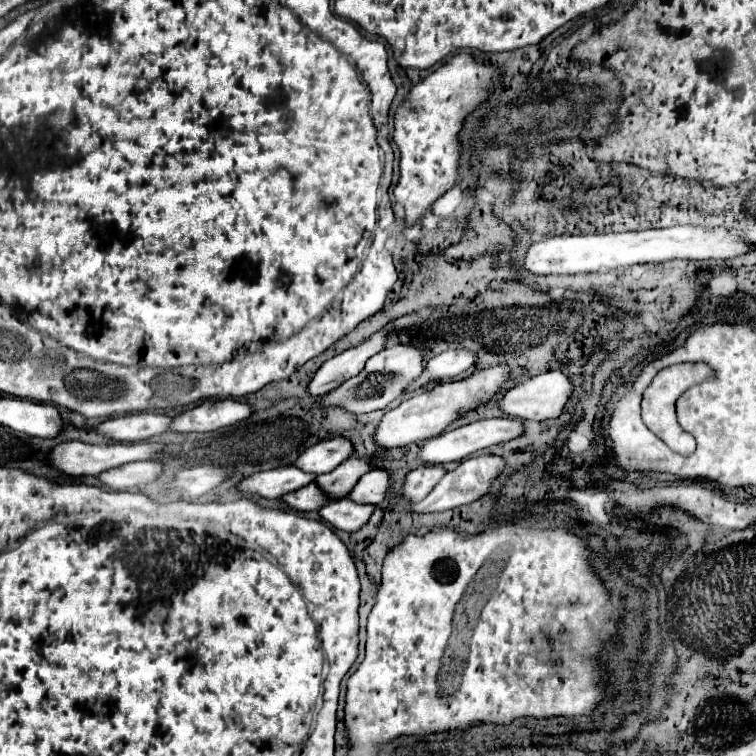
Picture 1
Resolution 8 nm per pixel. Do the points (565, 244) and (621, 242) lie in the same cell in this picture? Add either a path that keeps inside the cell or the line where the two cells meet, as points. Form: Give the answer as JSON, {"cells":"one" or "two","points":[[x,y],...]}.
{"cells":"one","points":[[593,248]]}

